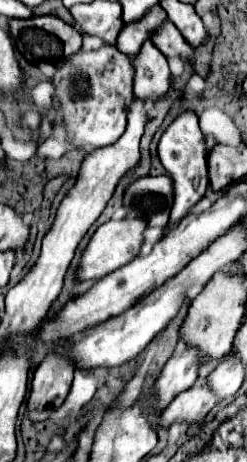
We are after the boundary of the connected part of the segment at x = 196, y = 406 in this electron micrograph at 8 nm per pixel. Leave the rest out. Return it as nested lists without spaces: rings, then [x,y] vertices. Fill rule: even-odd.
[[[199,380],[193,388],[181,392],[165,408],[161,424],[169,426],[177,420],[203,420],[215,404],[219,404],[219,400],[213,396],[213,392],[209,392],[209,384],[205,384],[205,380]]]

